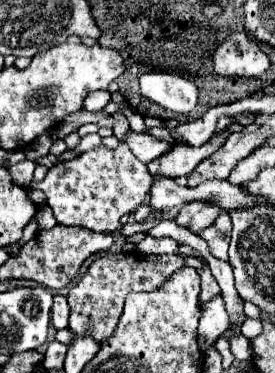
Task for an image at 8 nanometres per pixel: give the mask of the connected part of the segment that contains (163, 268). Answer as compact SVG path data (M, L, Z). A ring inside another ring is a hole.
M178 243L178 253L172 253L172 255L152 255L152 257L148 257L148 255L136 253L136 251L132 251L132 253L116 253L116 255L108 253L108 255L100 255L98 259L94 259L92 265L88 267L86 275L70 289L70 293L68 293L68 305L70 305L70 325L68 325L68 329L70 329L74 335L78 335L78 337L90 335L90 337L94 337L94 339L102 345L106 339L112 337L112 333L114 333L114 329L116 329L116 325L118 325L118 321L120 321L126 295L132 293L132 291L156 291L156 289L160 289L178 269L182 269L182 267L186 265L186 263L184 263L184 257L186 257L186 255L199 258L204 262L204 267L198 269L198 275L200 275L200 281L202 281L200 305L208 303L212 297L220 295L220 287L218 287L216 279L212 277L212 273L210 273L210 269L205 260L197 251L194 251L194 249L188 247L188 245L184 245L184 243Z

